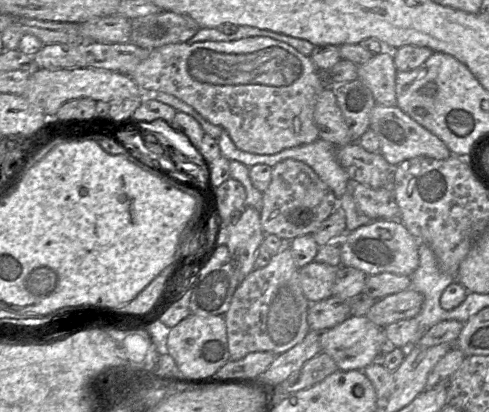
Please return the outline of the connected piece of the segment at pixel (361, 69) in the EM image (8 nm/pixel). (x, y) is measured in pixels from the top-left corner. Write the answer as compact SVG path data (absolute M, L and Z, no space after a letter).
M387 51L374 54L364 64L357 65L358 78L372 92L376 104L396 106L396 68L393 53Z

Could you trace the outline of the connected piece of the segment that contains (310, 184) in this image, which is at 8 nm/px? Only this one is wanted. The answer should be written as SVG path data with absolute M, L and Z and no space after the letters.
M285 159L272 167L271 182L263 192L262 229L265 234L276 235L283 241L291 241L299 236L311 235L338 206L339 199L310 166L298 160Z

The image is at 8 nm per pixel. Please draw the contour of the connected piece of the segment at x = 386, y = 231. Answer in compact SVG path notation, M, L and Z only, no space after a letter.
M374 220L345 233L341 247L341 265L353 267L368 275L393 273L411 276L419 265L419 241L399 220Z

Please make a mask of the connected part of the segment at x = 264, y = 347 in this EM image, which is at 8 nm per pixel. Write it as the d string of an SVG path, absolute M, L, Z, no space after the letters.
M286 242L267 266L251 271L235 290L225 314L228 351L231 360L251 352L268 351L280 355L301 343L310 331L307 322L309 301L303 294L299 269Z

